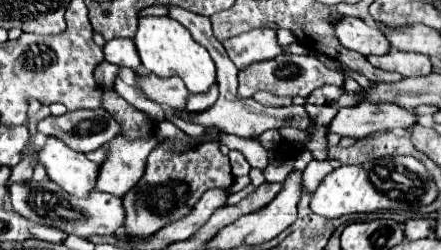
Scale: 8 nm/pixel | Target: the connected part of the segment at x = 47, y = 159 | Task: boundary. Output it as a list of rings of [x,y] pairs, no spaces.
[[[47,139],[39,159],[45,165],[49,179],[69,195],[87,197],[95,191],[99,165],[89,161],[83,153],[67,149],[67,145],[57,139]]]

